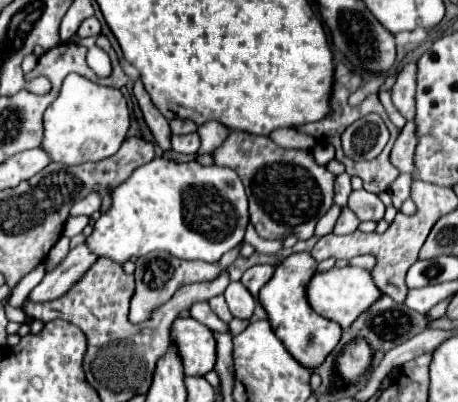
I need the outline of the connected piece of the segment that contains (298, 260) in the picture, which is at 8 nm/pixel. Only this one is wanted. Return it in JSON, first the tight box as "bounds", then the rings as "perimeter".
{"bounds":[257,252,341,368],"perimeter":[[[307,252],[287,256],[275,268],[273,278],[261,288],[261,294],[257,296],[259,304],[267,312],[269,324],[273,326],[273,332],[277,334],[277,338],[281,338],[283,346],[293,354],[293,358],[297,362],[301,362],[309,368],[319,366],[327,358],[327,354],[333,350],[333,346],[337,346],[337,342],[341,338],[341,326],[315,314],[307,302],[305,288],[317,270],[315,266],[317,266],[317,262]]]}

